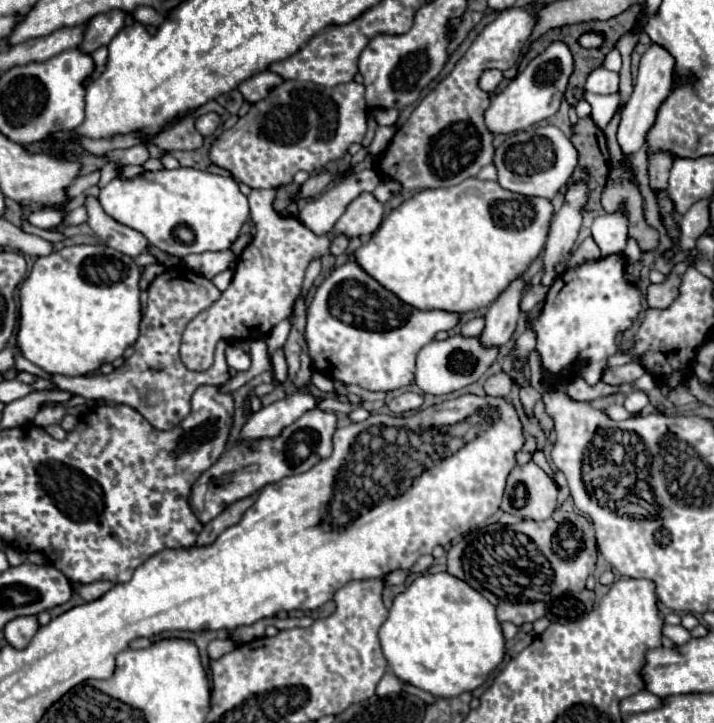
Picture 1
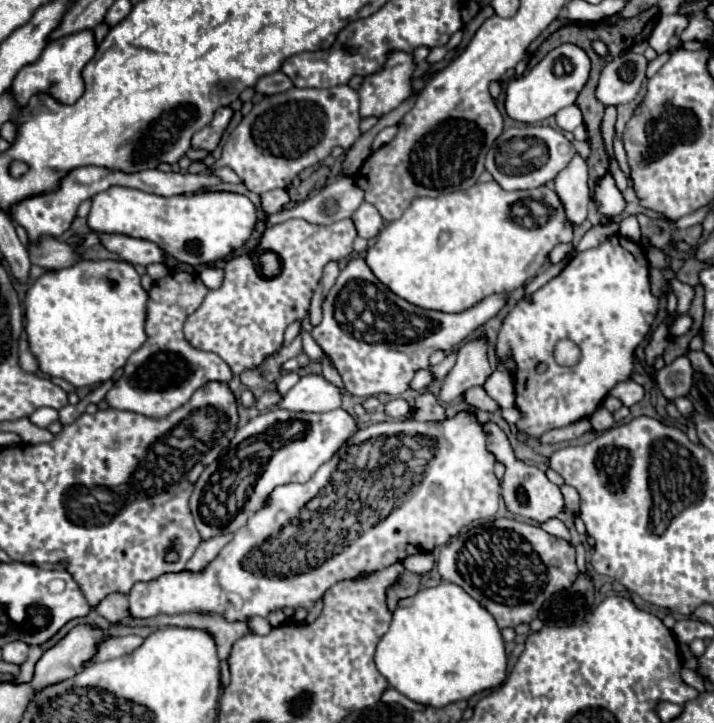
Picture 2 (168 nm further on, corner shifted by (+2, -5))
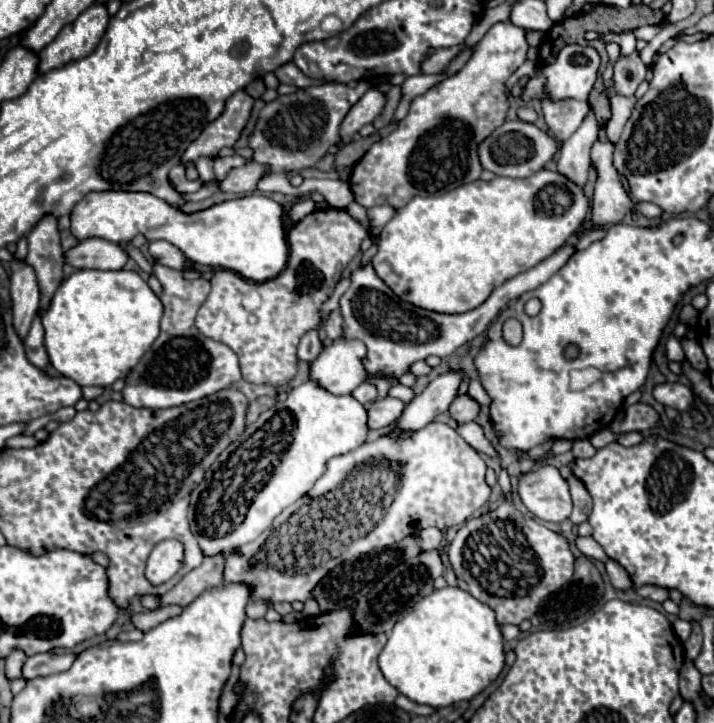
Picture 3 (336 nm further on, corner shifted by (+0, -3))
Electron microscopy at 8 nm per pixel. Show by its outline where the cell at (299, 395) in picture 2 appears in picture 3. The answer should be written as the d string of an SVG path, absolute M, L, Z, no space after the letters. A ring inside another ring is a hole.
M338 336L310 368L310 378L318 380L328 392L340 396L350 394L358 384L368 378L364 368L366 346L360 340Z

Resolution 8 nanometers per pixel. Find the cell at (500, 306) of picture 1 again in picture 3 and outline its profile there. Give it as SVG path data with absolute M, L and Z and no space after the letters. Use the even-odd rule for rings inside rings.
M446 372L436 376L424 392L420 392L410 404L406 404L402 416L394 422L394 426L386 432L386 436L396 440L406 440L412 432L418 432L426 424L434 422L434 418L448 410L448 406L456 398L456 390L462 382L462 372Z

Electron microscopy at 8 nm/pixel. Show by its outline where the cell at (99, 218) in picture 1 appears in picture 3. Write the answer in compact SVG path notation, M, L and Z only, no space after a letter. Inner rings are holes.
M154 240L150 242L150 254L154 256L156 262L174 268L174 270L184 270L186 266L186 256L170 242L166 240Z

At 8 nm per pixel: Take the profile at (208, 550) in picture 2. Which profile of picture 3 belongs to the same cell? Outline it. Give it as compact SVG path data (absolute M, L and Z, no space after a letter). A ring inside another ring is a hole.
M204 558L202 566L188 572L170 592L166 592L160 598L160 606L180 604L182 608L188 606L196 596L200 596L204 590L222 586L224 584L224 558Z

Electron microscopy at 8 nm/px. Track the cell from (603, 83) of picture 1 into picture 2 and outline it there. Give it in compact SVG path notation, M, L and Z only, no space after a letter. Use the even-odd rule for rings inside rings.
M628 54L612 60L610 64L604 66L598 88L596 88L596 98L604 106L618 106L624 102L630 102L646 76L646 58L642 54Z

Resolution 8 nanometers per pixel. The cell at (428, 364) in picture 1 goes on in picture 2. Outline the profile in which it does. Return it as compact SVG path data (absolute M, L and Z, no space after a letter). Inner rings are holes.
M418 370L416 376L414 376L412 382L410 382L410 388L412 388L412 390L426 390L426 388L430 388L432 384L434 384L434 374L432 374L430 370Z

